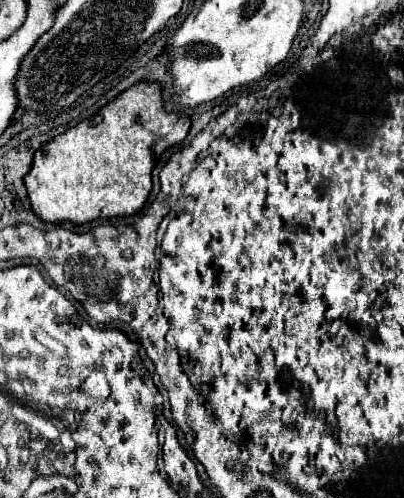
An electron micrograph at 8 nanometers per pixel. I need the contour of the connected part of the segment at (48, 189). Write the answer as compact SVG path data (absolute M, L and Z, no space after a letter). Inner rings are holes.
M142 82L116 100L106 104L96 118L82 120L74 128L68 128L64 134L46 142L36 150L30 172L24 178L28 200L34 214L46 224L72 222L76 226L88 224L98 218L116 218L116 216L134 216L142 210L152 190L152 168L162 152L174 144L180 144L190 130L190 120L166 112L162 106L162 92L158 84Z

